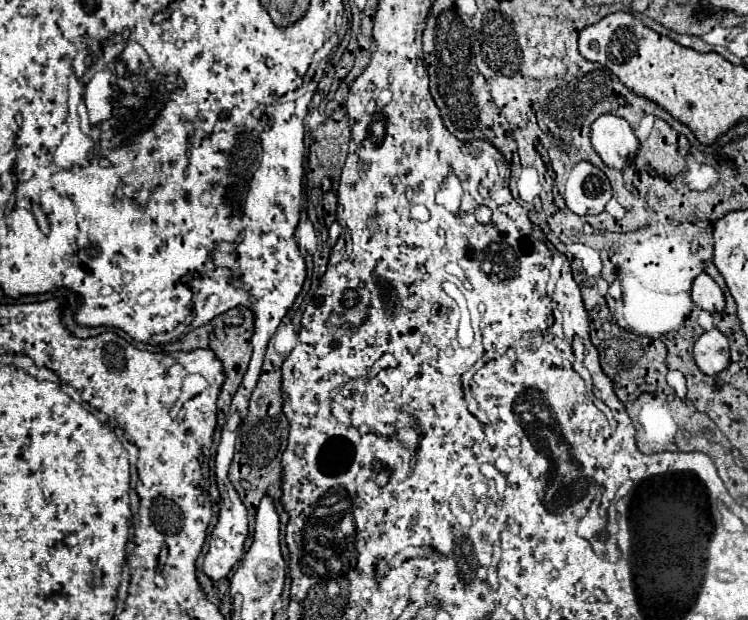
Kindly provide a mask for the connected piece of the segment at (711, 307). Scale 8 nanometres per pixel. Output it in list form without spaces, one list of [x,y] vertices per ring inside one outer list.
[[[699,274],[693,280],[691,296],[693,296],[693,302],[707,312],[721,312],[725,308],[725,296],[709,274]]]

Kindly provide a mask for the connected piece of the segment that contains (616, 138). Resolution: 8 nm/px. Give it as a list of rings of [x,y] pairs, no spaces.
[[[603,114],[591,124],[591,142],[601,160],[617,170],[631,164],[639,148],[631,126],[613,114]]]

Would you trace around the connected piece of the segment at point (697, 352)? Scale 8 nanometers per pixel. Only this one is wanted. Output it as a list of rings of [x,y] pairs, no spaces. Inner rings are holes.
[[[717,328],[705,332],[693,348],[695,362],[703,374],[719,374],[729,366],[729,340]]]

